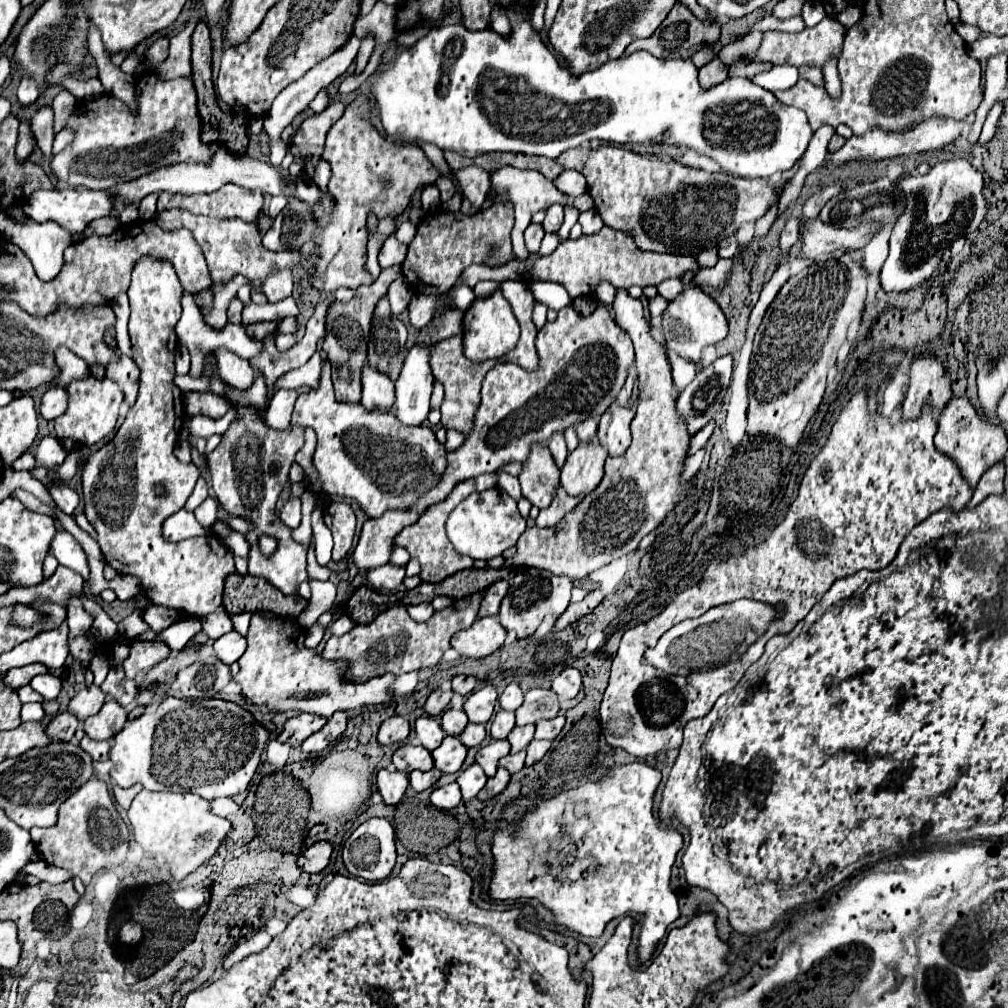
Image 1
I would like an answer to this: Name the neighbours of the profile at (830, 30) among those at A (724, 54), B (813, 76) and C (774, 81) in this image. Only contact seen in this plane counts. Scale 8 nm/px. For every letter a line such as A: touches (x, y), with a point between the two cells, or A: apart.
A: touches (758, 46)
B: touches (810, 65)
C: touches (786, 64)

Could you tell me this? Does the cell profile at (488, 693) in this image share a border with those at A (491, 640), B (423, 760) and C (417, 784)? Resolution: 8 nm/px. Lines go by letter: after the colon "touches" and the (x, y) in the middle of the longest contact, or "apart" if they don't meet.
A: apart
B: apart
C: apart

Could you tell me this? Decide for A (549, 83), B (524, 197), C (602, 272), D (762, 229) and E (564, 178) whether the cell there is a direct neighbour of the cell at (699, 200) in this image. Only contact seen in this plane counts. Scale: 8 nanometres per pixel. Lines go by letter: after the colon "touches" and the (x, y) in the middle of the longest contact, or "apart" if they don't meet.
A: touches (513, 152)
B: touches (524, 169)
C: touches (645, 250)
D: touches (766, 211)
E: touches (576, 171)

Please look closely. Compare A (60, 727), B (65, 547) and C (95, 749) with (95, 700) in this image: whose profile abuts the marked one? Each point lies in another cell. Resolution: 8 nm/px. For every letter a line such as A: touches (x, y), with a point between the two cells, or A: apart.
A: touches (74, 715)
B: apart
C: apart

